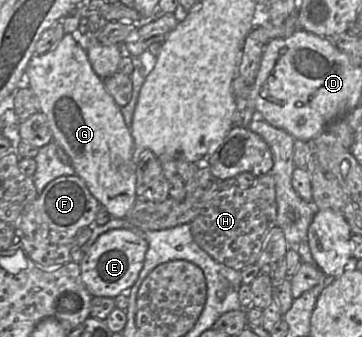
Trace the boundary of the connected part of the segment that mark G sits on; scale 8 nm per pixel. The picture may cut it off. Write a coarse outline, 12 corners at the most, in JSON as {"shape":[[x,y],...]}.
{"shape":[[72,34],[24,83],[53,141],[112,218],[141,151]]}

